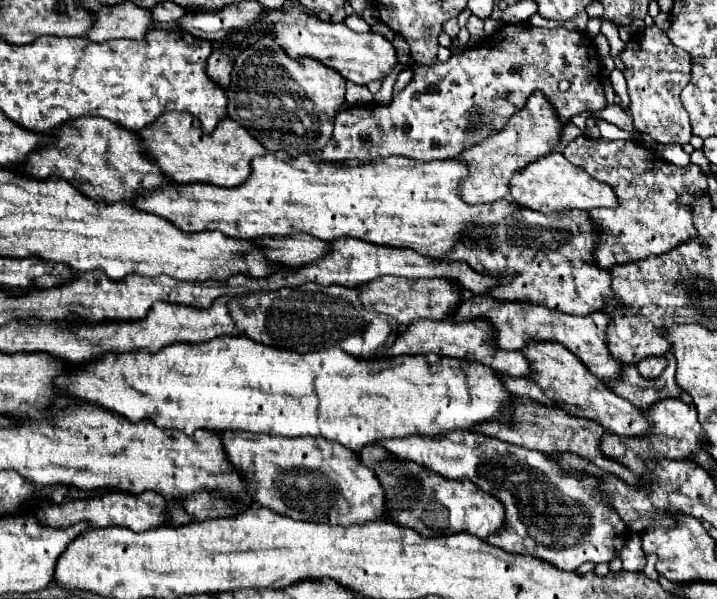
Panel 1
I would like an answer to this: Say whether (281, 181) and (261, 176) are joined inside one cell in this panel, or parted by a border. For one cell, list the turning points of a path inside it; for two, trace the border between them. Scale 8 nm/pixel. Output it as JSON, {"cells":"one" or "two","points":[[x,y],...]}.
{"cells":"one","points":[[279,181]]}

